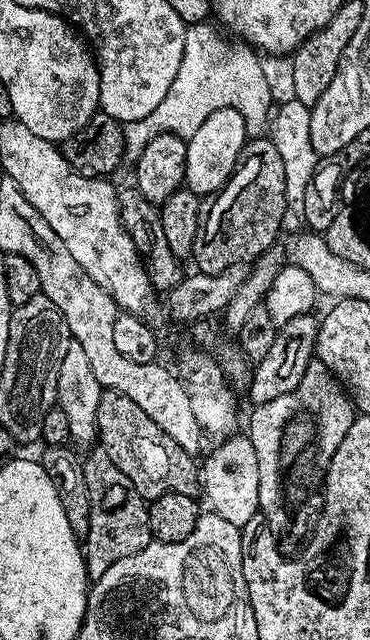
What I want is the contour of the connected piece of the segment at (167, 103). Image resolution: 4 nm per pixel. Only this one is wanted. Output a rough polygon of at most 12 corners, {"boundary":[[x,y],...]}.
{"boundary":[[203,23],[156,111],[125,122],[127,158],[187,139],[212,111],[263,136],[272,100],[259,54]]}

